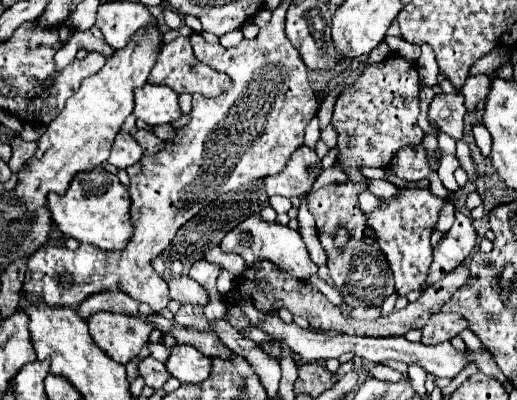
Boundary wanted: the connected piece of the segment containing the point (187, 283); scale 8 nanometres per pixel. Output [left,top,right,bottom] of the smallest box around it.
[169,276,209,308]

